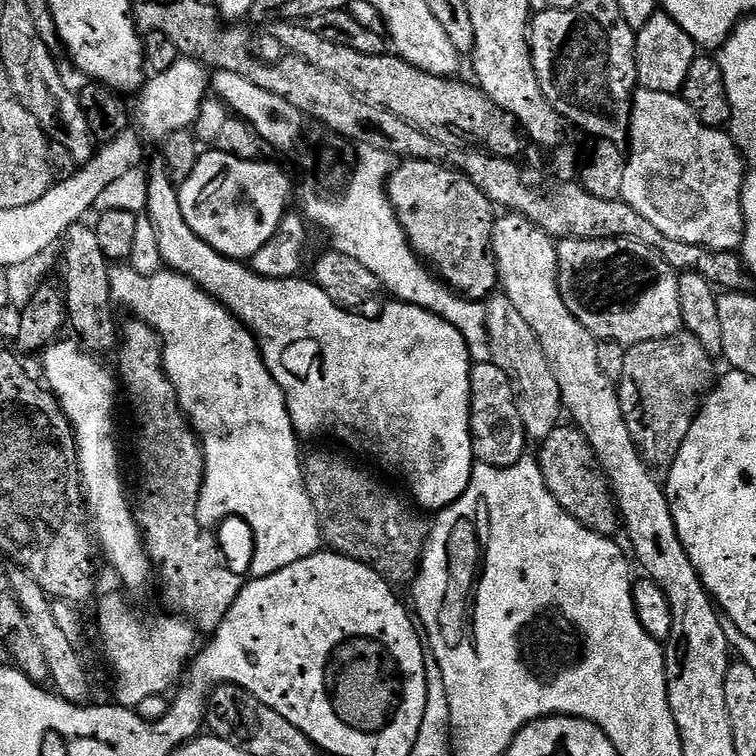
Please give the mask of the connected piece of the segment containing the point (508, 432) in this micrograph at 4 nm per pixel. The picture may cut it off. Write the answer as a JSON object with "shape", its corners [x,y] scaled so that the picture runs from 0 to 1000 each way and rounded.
{"shape":[[[647,479],[626,480],[622,495],[622,516],[624,517],[624,602],[636,614],[647,614],[655,619],[673,619],[687,608],[694,607],[693,591],[701,587],[693,571],[690,548],[683,536],[683,519],[677,499],[668,488]]]}

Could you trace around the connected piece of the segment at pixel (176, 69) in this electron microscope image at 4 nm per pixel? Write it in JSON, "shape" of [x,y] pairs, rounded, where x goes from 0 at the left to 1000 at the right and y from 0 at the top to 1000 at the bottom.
{"shape":[[[241,77],[230,82],[225,93],[205,97],[194,107],[185,135],[185,164],[208,188],[231,175],[253,171],[270,143],[270,126],[276,126],[276,122],[278,101],[271,86],[255,77]]]}

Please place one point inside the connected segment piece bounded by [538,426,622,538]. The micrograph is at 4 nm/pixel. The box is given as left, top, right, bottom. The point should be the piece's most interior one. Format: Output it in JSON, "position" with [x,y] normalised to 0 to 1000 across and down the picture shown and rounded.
{"position":[754,620]}

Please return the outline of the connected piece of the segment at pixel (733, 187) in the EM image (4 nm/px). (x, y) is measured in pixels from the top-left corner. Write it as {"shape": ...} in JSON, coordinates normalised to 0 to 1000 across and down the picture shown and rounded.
{"shape":[[[847,119],[840,123],[836,139],[836,168],[833,171],[833,194],[828,201],[828,216],[823,230],[823,262],[854,294],[865,294],[881,315],[897,315],[897,320],[913,320],[914,323],[927,323],[931,328],[943,328],[951,333],[967,333],[978,329],[984,321],[984,283],[981,280],[981,251],[984,250],[984,230],[987,226],[987,213],[974,193],[974,187],[967,179],[962,180],[962,173],[951,169],[935,169],[923,156],[923,151],[906,135],[903,126],[889,126],[886,123],[865,123]]]}

